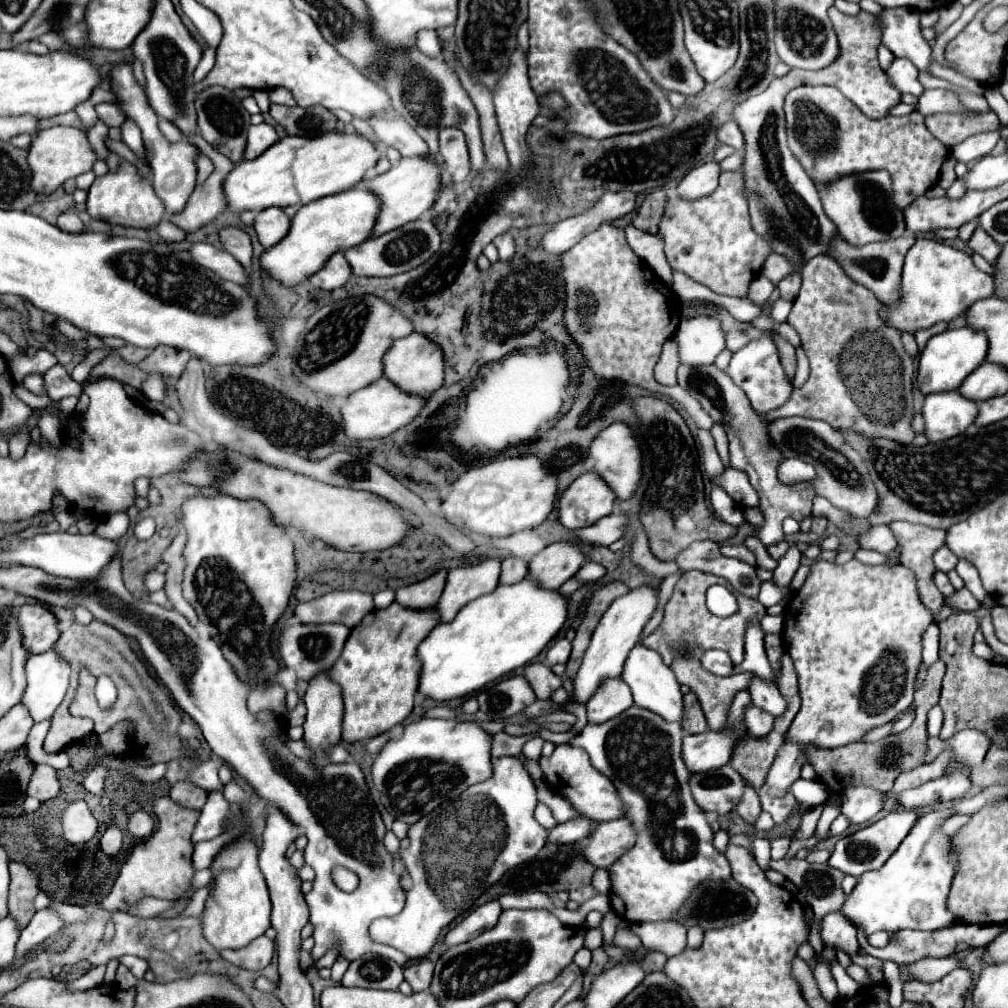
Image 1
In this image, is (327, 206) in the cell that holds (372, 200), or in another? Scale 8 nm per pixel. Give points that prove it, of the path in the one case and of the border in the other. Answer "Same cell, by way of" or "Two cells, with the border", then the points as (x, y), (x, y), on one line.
Same cell, by way of (349, 202)

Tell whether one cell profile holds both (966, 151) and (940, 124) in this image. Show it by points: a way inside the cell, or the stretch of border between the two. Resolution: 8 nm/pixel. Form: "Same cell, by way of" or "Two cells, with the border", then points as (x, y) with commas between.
Two cells, with the border (951, 148), (959, 145), (972, 135), (996, 130), (1001, 124)

